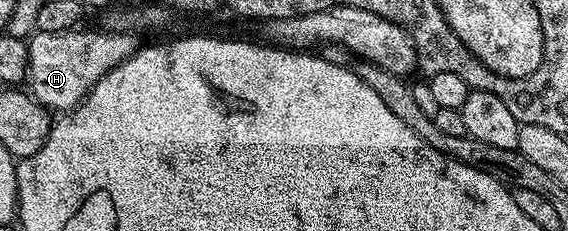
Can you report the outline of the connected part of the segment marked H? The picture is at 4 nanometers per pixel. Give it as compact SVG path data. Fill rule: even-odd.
M76 28L67 32L35 32L27 42L27 78L29 83L31 82L29 93L42 106L53 112L58 110L67 112L78 106L86 98L87 93L95 87L97 80L101 80L101 76L117 68L117 64L129 60L129 56L133 56L141 46L140 39L133 34L111 34L102 28L83 29Z

